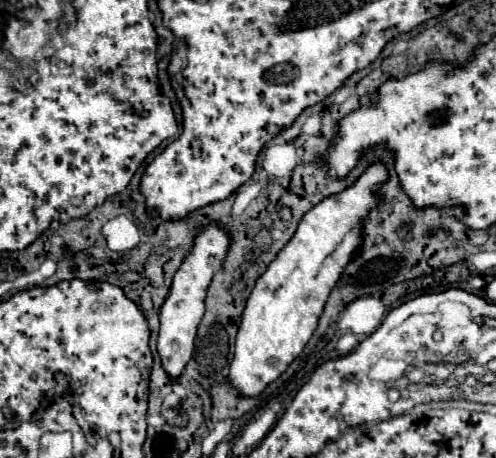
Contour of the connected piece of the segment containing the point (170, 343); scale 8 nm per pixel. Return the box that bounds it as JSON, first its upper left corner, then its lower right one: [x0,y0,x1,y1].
[158,222,230,382]

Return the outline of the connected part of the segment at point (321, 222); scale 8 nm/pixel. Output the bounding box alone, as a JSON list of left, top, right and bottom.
[228,162,388,398]

